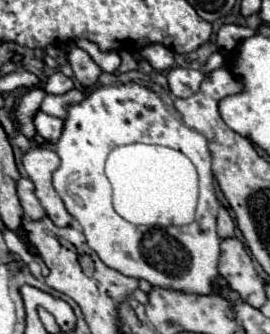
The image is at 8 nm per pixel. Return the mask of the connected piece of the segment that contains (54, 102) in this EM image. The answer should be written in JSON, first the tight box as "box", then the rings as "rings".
{"box":[40,88,84,118],"rings":[[[76,88],[68,90],[66,94],[60,94],[60,96],[54,96],[54,94],[46,94],[40,110],[50,114],[50,116],[56,116],[56,118],[66,118],[66,108],[72,106],[74,102],[80,102],[84,98],[84,94]]]}

